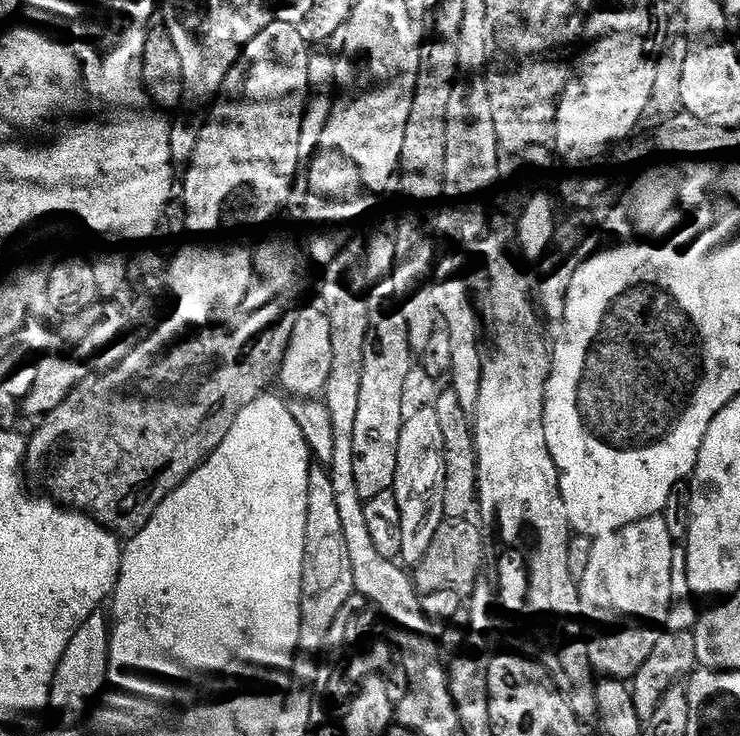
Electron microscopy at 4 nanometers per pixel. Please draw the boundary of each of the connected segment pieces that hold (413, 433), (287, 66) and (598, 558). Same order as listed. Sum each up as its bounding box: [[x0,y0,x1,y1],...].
[[391,407,446,566],[167,20,310,326],[578,515,676,682]]

